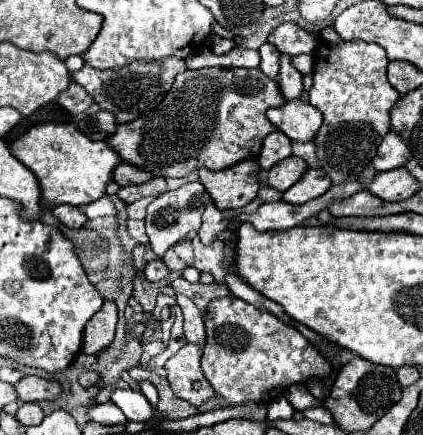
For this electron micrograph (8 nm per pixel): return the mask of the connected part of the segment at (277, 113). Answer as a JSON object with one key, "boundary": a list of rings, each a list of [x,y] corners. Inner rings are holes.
{"boundary":[[[302,99],[270,109],[268,119],[292,141],[312,141],[322,125],[322,113]]]}

